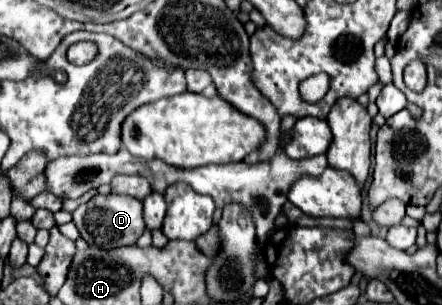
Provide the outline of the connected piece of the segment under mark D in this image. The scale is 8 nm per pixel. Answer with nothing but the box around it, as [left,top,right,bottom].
[74,194,146,250]

